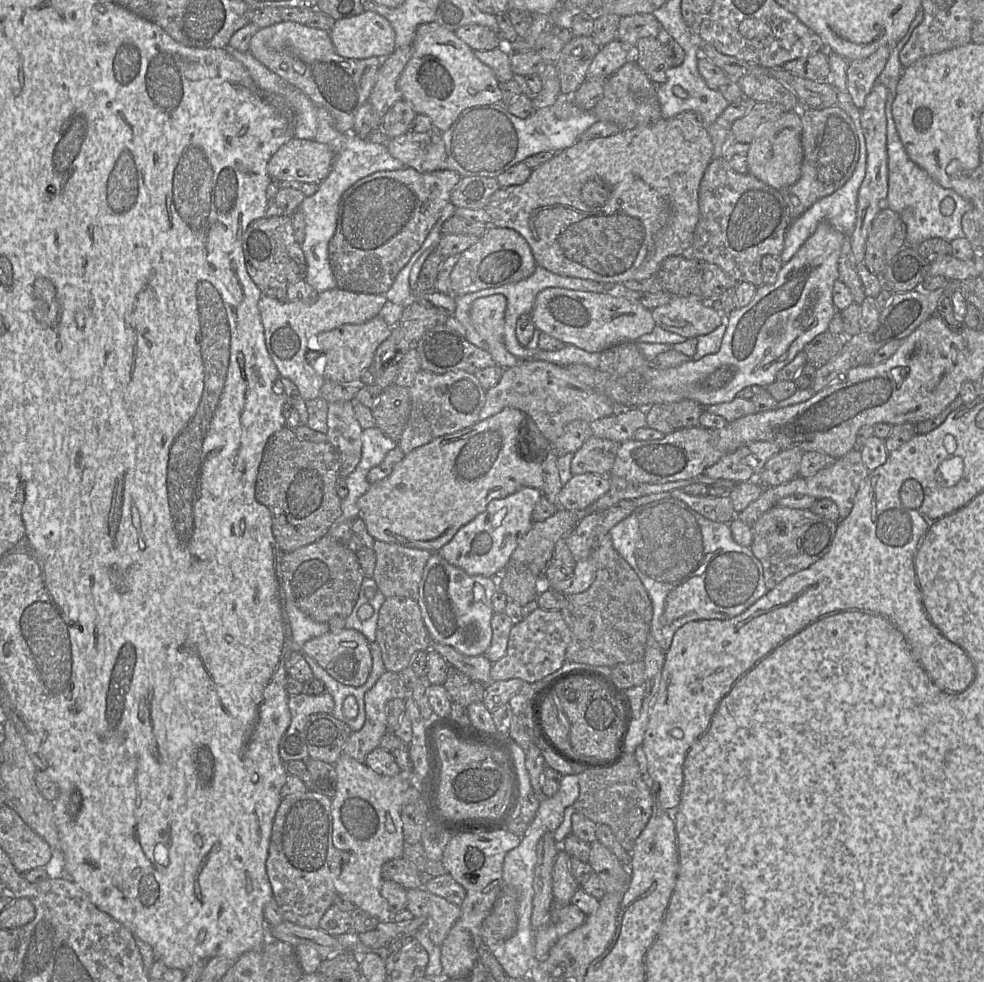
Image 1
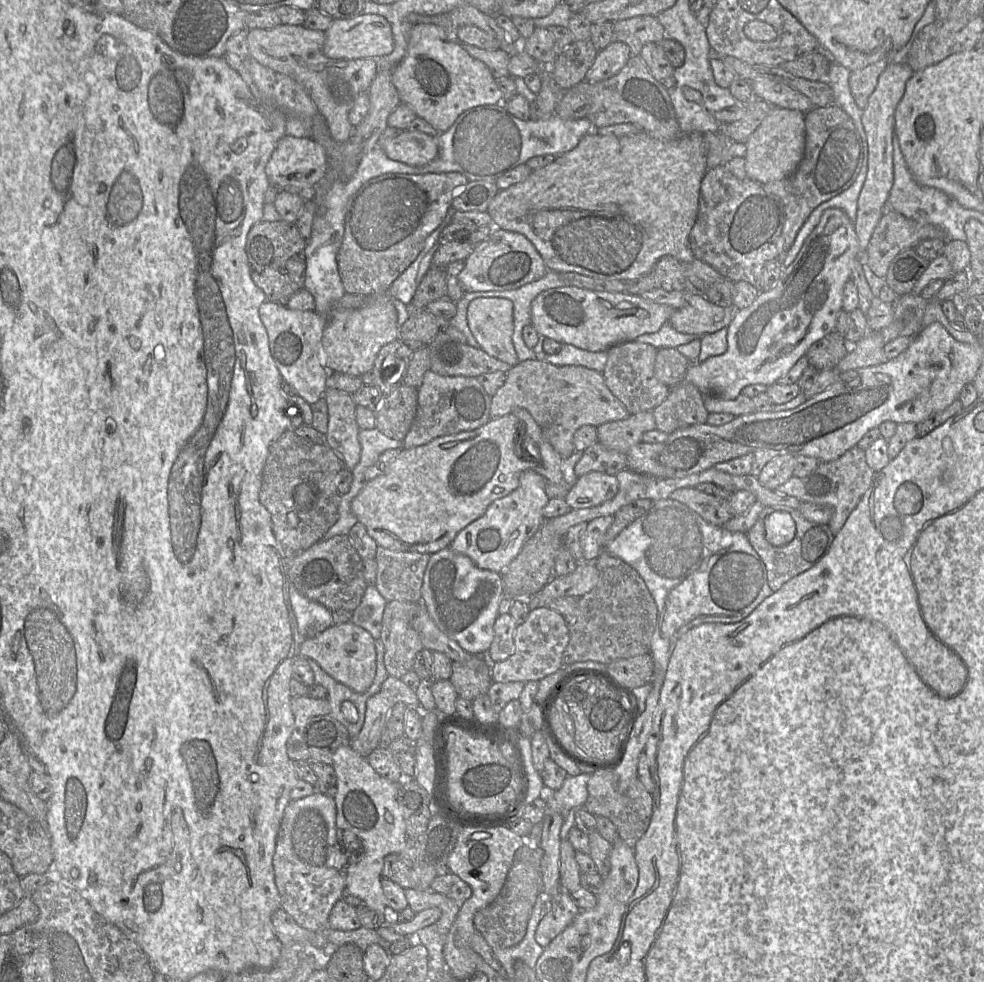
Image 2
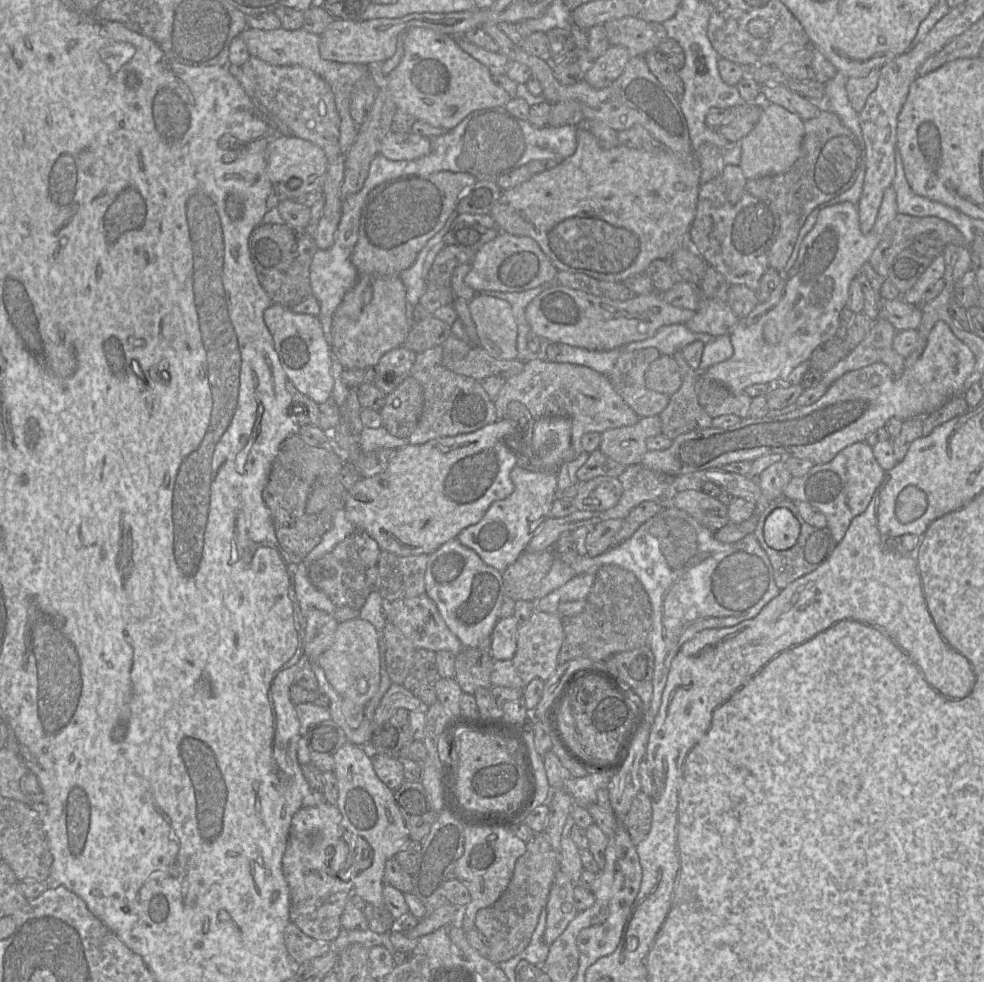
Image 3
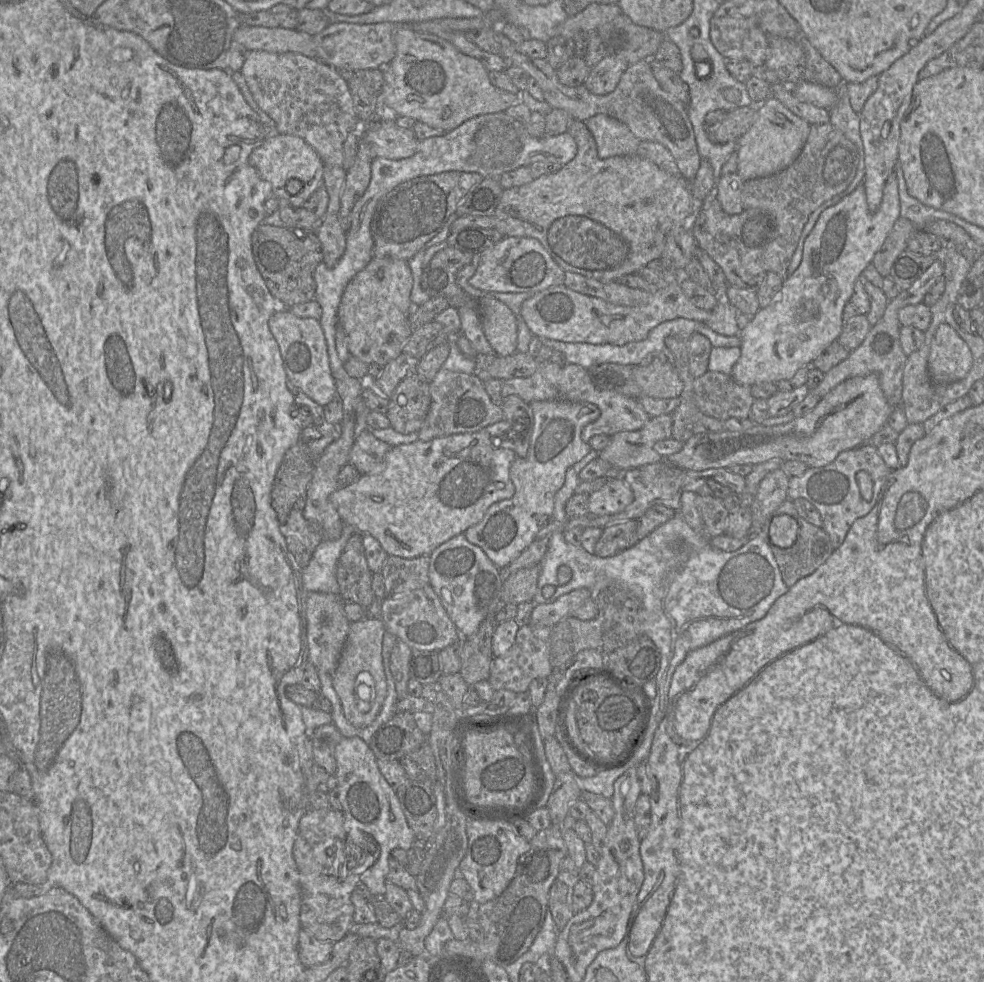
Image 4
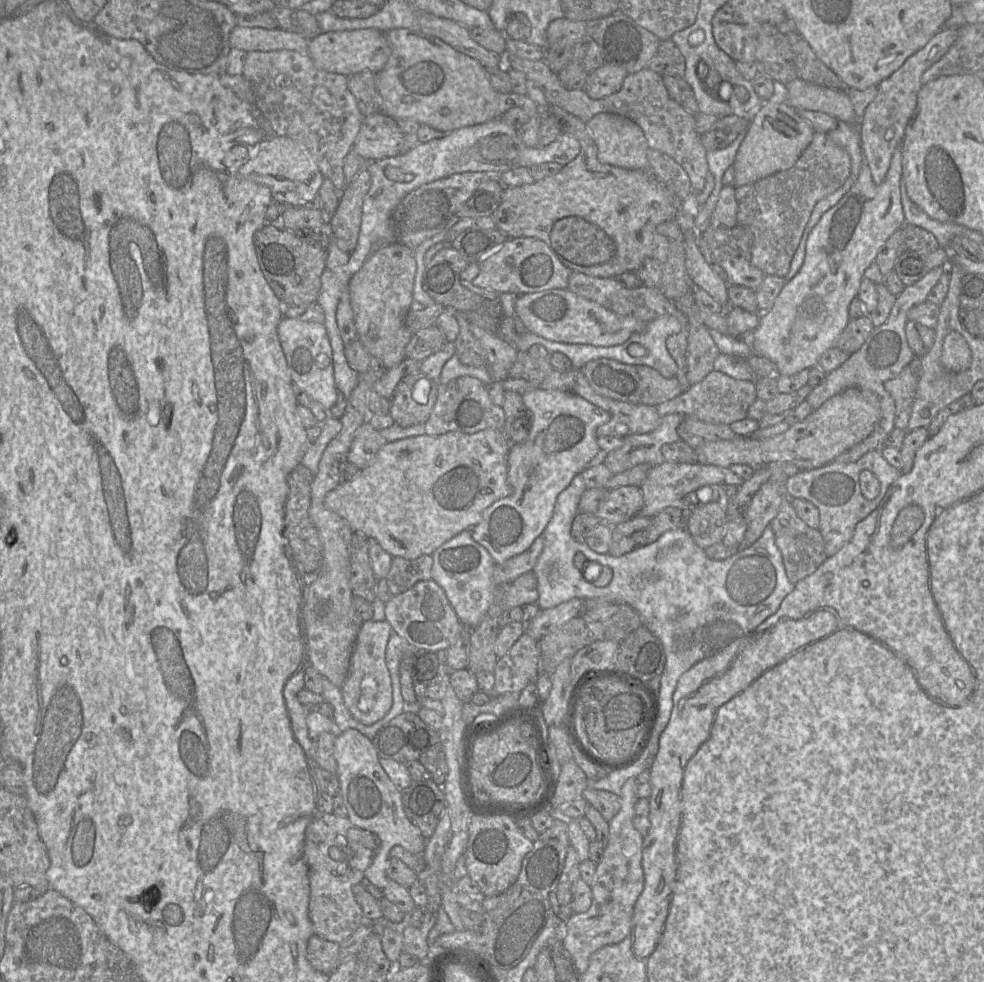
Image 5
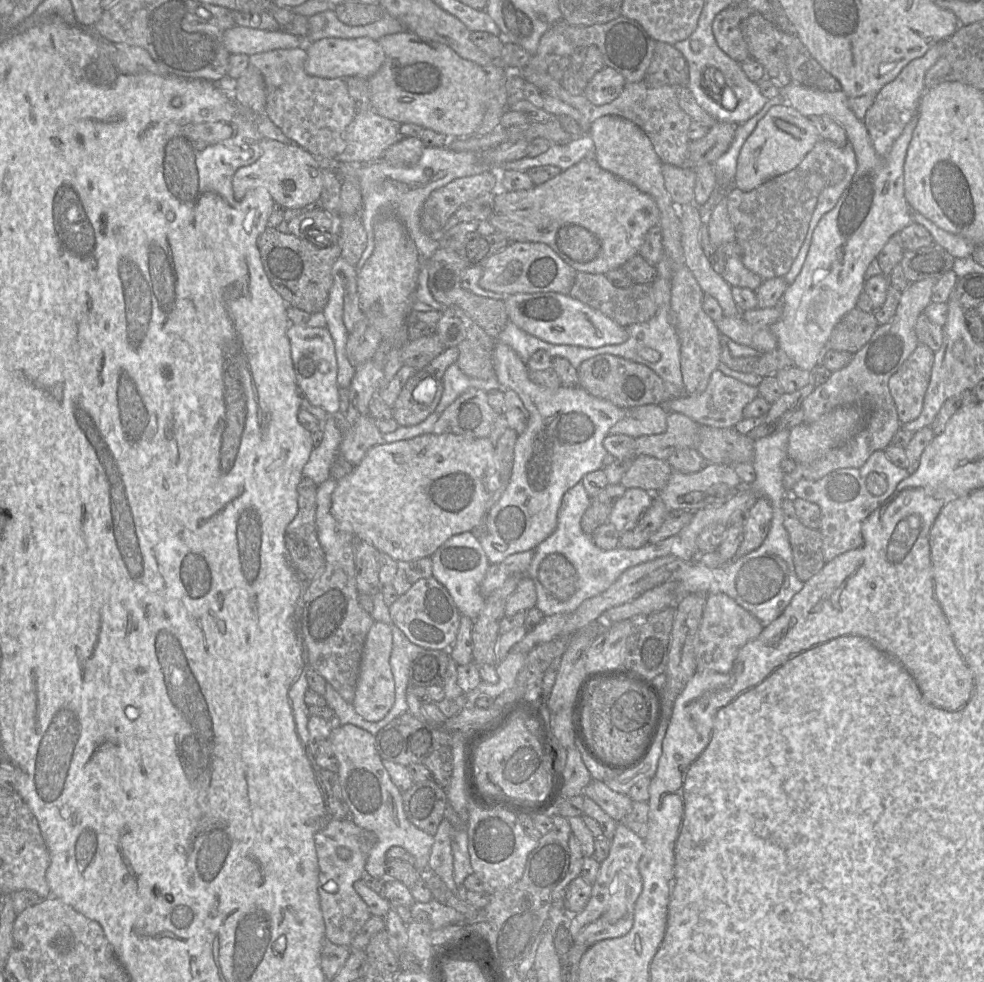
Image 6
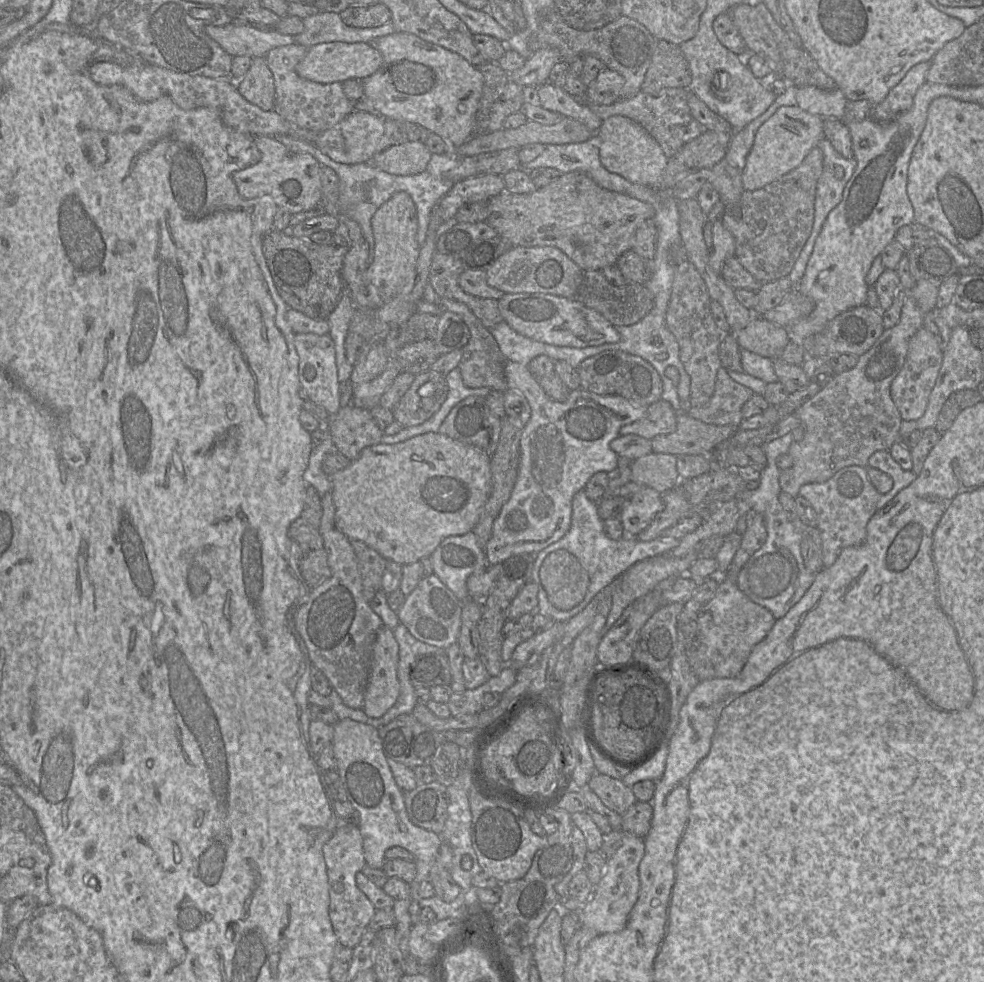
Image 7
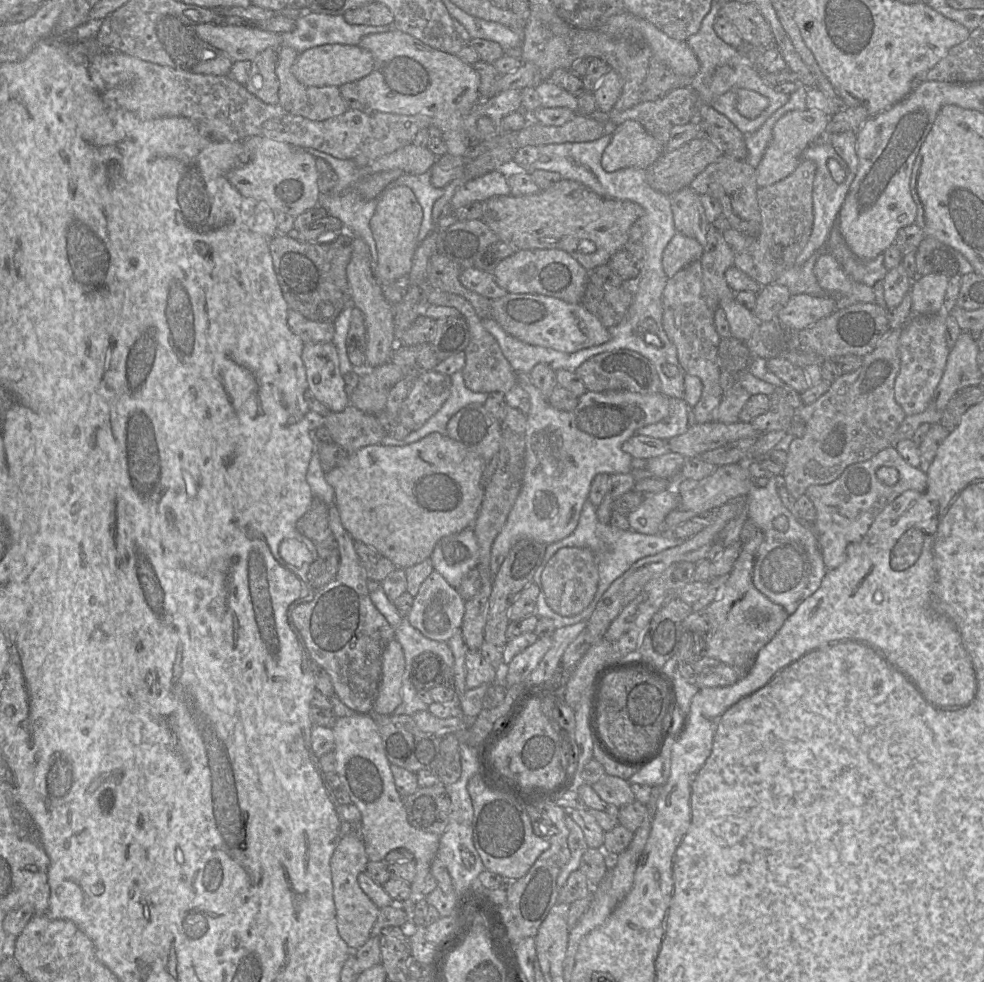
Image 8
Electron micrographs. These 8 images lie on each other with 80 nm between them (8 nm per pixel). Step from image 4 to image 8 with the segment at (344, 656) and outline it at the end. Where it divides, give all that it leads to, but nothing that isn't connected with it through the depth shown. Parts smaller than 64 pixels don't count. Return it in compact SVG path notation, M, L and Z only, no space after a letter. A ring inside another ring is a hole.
M396 639L390 641L382 653L382 672L373 712L392 715L401 703L401 684L404 672L404 655Z

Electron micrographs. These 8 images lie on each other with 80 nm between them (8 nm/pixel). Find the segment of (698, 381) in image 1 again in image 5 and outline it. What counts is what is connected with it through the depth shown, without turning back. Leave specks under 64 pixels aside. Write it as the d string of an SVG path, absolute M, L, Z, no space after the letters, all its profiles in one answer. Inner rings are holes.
M901 145L895 149L886 177L879 185L873 181L863 155L863 163L856 182L836 205L821 216L811 230L800 270L791 280L785 282L771 309L760 313L759 325L750 333L752 354L772 360L777 366L776 375L793 375L803 369L810 369L817 365L826 350L836 346L850 320L849 306L858 295L864 271L875 262L879 250L889 237L906 225L901 202L901 177Z

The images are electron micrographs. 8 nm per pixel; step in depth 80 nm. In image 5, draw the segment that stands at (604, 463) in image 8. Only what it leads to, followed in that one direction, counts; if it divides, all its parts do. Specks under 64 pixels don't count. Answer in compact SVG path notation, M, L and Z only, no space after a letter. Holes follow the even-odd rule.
M470 324L470 330L478 339L486 353L487 368L494 382L508 378L508 370L517 359L518 350L513 344L505 342L497 334ZM535 388L521 396L524 405L532 413L532 423L527 440L512 444L508 454L507 479L513 492L490 505L484 511L481 522L469 529L472 538L489 552L495 564L501 564L524 552L544 532L552 518L558 495L569 486L577 474L586 469L588 463L600 451L596 430L611 418L607 411L565 391Z

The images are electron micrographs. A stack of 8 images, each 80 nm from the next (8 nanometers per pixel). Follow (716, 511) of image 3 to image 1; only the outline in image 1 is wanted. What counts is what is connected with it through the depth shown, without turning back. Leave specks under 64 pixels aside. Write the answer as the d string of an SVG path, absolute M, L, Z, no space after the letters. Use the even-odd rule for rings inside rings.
M682 488L672 490L669 493L671 497L685 502L693 510L709 520L728 524L736 517L730 496L694 496L685 492Z

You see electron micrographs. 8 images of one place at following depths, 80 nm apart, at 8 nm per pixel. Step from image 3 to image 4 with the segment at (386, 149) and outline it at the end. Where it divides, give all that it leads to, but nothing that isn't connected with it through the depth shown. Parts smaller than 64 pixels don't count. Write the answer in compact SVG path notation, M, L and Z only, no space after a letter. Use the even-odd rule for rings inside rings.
M383 116L365 123L364 140L370 146L373 159L399 160L417 152L420 141L411 129L400 128L394 118Z

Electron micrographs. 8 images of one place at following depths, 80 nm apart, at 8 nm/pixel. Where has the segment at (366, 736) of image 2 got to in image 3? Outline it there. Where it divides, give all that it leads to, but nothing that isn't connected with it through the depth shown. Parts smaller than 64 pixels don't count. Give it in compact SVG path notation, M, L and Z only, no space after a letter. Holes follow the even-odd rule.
M392 683L374 712L372 734L377 727L389 720L399 708L426 713L429 706L418 696L409 692L402 684Z

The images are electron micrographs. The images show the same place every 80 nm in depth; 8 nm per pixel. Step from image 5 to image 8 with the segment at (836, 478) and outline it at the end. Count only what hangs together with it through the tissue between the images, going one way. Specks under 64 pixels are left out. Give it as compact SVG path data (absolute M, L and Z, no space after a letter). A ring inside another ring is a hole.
M889 446L866 461L849 465L833 482L809 486L805 494L816 510L813 530L827 570L837 568L846 560L848 545L859 542L865 536L875 518L888 504L907 490L924 492L927 485L927 473L906 462L895 446ZM882 466L898 471L898 480L894 485L885 485L877 477L876 471Z

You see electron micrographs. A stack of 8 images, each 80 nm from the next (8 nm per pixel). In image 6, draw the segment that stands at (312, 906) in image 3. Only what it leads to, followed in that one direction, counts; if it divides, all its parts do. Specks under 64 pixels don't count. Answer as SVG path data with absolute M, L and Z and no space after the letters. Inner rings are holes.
M332 818L326 827L315 833L314 843L319 866L318 894L325 923L325 938L337 945L350 946L353 938L372 916L366 903L355 891L354 882L361 880L369 852L377 843L377 836L374 832L357 826L351 820ZM340 847L345 847L350 850L350 857L348 859L341 859L337 855L337 850Z

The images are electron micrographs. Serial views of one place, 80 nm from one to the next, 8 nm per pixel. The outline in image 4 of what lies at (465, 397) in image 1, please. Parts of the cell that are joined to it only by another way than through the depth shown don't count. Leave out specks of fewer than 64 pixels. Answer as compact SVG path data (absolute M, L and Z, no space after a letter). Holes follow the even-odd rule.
M440 368L435 378L430 382L429 391L431 404L426 419L418 433L421 441L452 434L474 433L504 420L501 405L492 402L487 394L483 381L474 374L454 372Z

